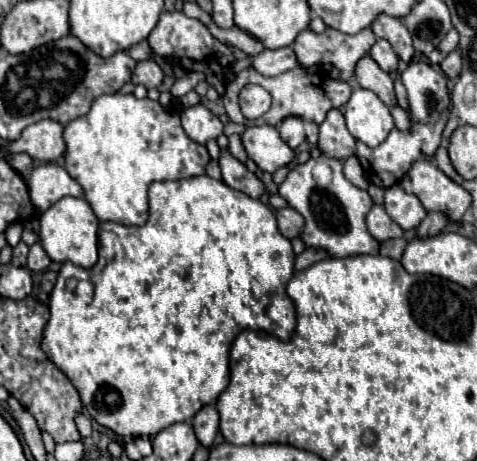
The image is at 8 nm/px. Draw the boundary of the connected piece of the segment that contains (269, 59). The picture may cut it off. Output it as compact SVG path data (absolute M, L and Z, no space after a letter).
M278 48L278 50L264 50L258 56L252 56L250 68L258 70L262 76L278 76L286 70L292 70L298 64L292 48Z

